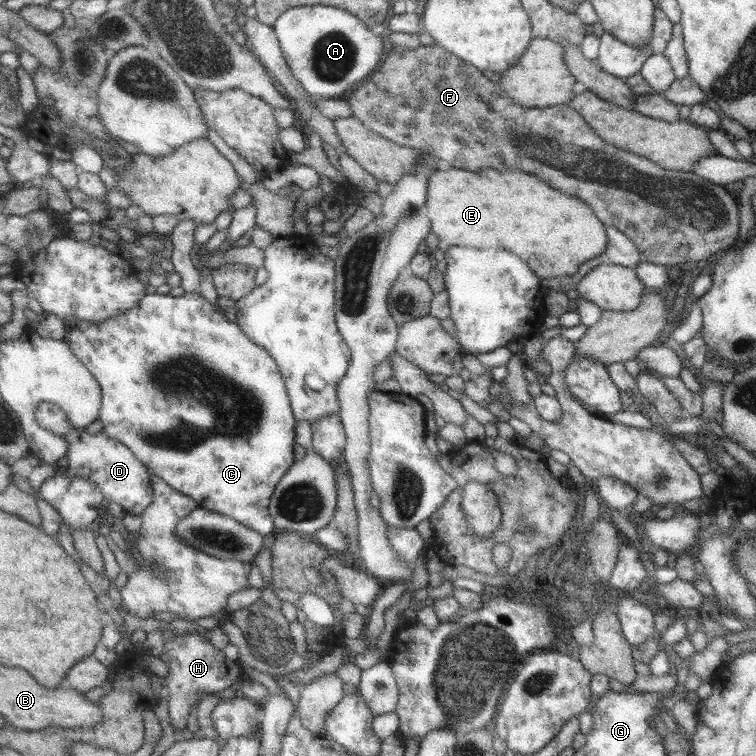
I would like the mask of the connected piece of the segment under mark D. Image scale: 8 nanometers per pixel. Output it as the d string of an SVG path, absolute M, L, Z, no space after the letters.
M41 402L36 409L36 418L43 428L58 435L65 435L70 445L67 469L79 477L97 483L108 501L116 502L127 512L139 515L153 504L154 487L151 484L153 472L125 444L115 438L109 438L102 431L90 434L86 428L75 428L68 420L68 415L53 402Z

